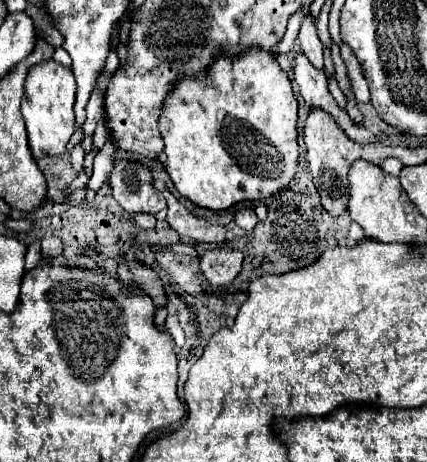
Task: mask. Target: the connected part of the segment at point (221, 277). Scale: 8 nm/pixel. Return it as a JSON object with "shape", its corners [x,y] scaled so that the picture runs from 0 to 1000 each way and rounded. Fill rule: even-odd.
{"shape":[[[501,539],[468,556],[468,582],[492,617],[515,621],[548,608],[567,578],[567,543]]]}

